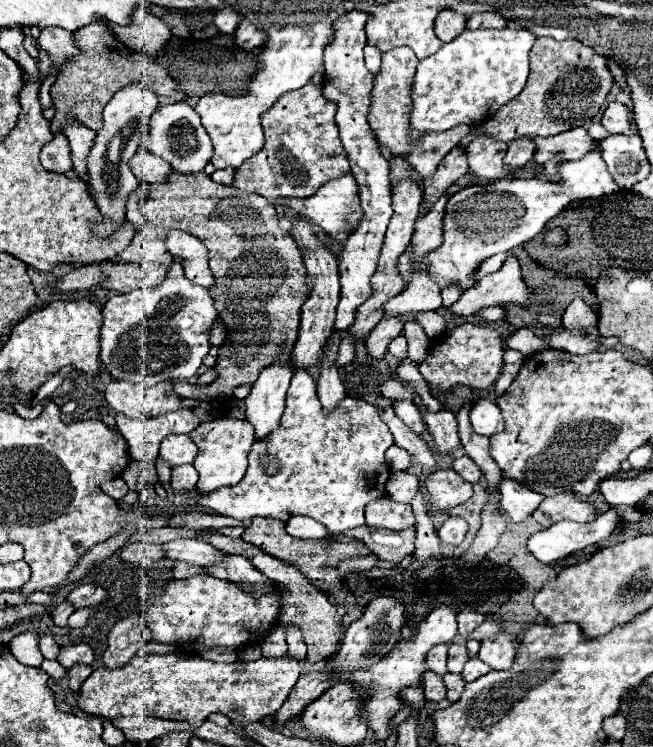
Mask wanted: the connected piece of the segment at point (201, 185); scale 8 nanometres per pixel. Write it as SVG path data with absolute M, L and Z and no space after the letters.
M172 172L168 176L168 186L152 186L150 196L142 206L146 220L156 220L162 228L176 228L182 232L190 232L208 250L210 270L216 278L216 286L210 290L216 308L220 310L220 318L228 328L228 342L220 346L218 354L218 378L212 386L196 386L188 382L174 382L174 392L182 398L196 398L196 400L224 400L232 396L232 390L240 384L252 386L264 366L280 358L280 352L290 352L298 338L298 324L300 324L300 308L304 298L308 298L304 290L306 270L302 262L302 252L298 250L290 232L282 230L278 224L278 212L272 202L260 198L258 194L244 194L234 186L222 186L212 182L210 176L204 172L194 174L180 174Z

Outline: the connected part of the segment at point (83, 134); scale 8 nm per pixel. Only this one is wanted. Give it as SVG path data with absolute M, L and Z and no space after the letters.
M66 122L64 124L64 134L70 140L72 148L72 160L74 160L74 172L88 184L88 168L86 168L86 158L90 154L90 148L94 144L96 132L90 128L78 124L78 122Z

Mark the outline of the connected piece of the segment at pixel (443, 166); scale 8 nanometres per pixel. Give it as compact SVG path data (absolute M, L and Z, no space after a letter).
M456 146L444 156L438 170L424 180L424 200L422 200L424 212L428 212L434 206L434 202L438 202L438 198L466 172L468 172L468 160L464 158L464 150Z

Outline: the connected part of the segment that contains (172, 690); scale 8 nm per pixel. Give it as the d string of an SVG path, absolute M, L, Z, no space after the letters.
M136 654L124 668L106 670L98 668L82 684L78 694L78 706L90 716L132 716L146 714L162 720L184 720L190 726L198 728L212 712L222 712L232 720L234 726L246 726L260 722L264 716L272 716L288 698L290 690L300 678L300 664L294 658L260 658L256 662L238 662L238 664L216 664L202 658L188 658L180 654Z

